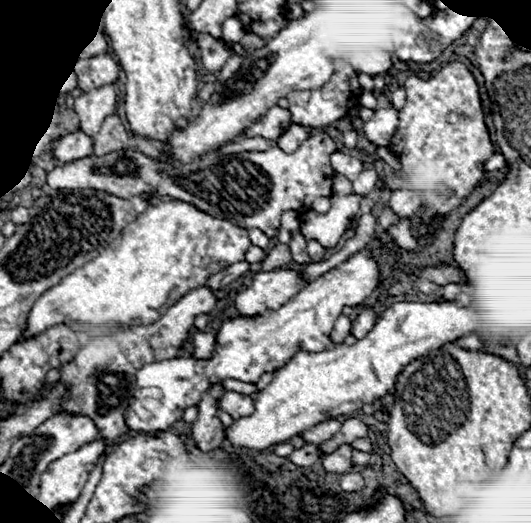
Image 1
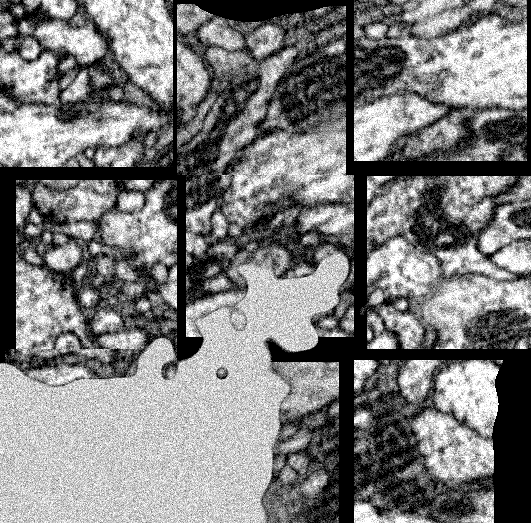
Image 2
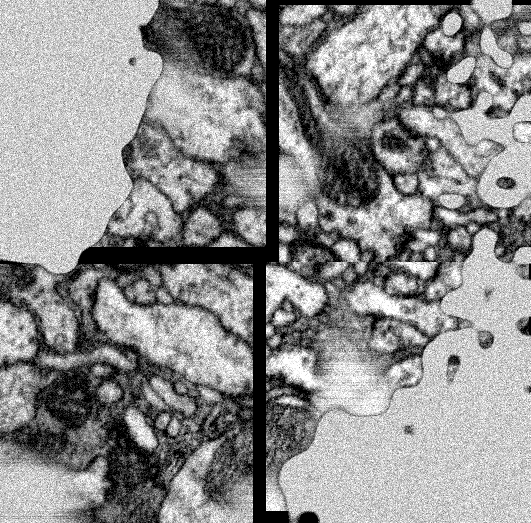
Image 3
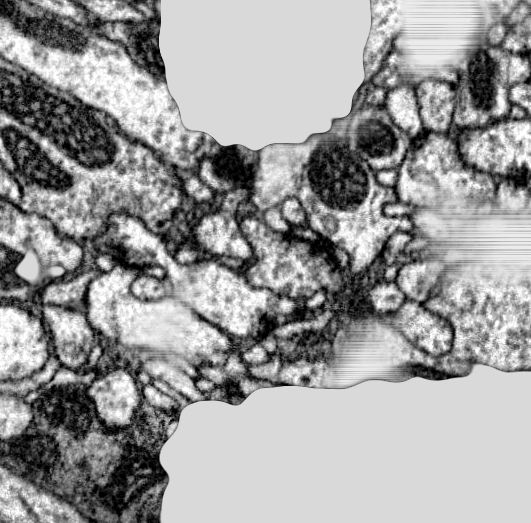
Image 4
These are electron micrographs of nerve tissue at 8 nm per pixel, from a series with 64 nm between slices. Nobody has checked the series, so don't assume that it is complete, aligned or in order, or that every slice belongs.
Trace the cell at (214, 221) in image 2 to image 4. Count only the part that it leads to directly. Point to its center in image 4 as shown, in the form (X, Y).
(291, 210)

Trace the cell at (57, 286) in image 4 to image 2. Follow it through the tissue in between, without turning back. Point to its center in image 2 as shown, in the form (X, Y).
(409, 331)

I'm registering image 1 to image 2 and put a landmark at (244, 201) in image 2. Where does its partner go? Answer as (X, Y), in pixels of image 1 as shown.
(221, 244)

